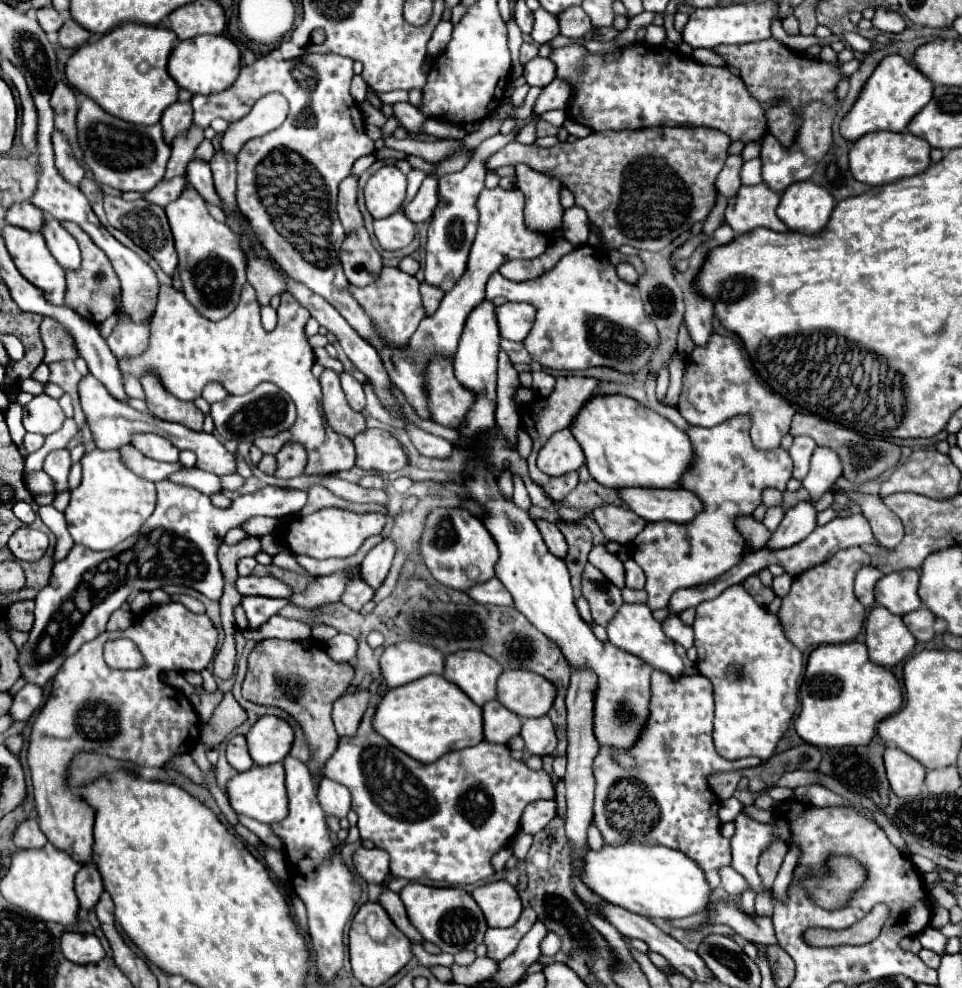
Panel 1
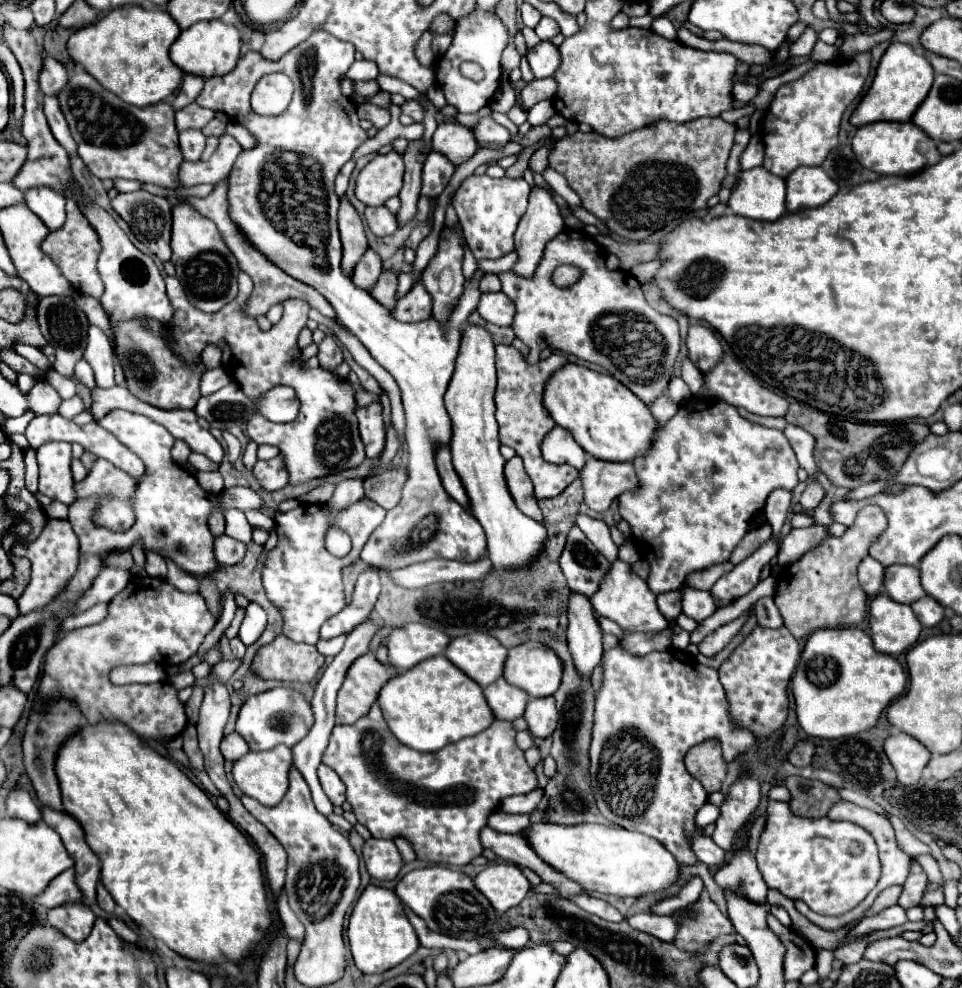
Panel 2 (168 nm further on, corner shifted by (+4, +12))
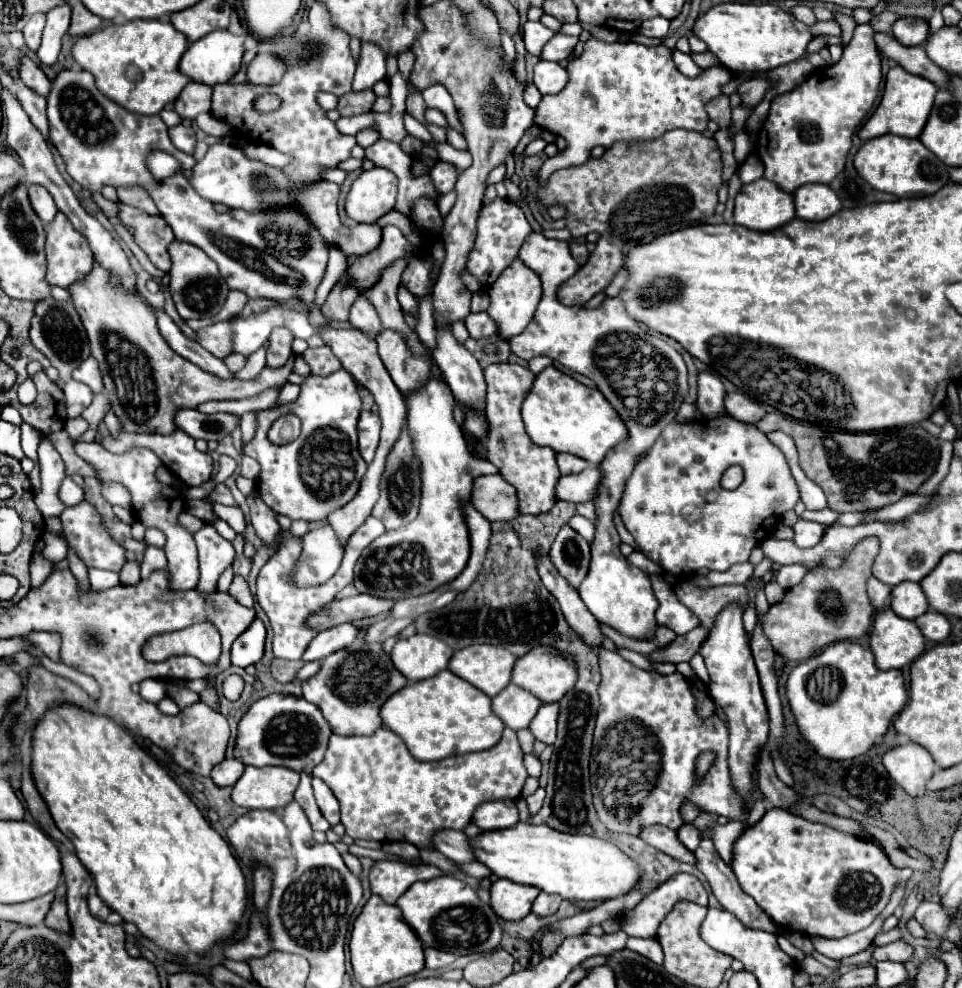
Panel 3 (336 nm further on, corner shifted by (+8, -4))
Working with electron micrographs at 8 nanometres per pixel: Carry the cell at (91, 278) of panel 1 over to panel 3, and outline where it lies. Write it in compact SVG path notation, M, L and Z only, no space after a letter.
M62 212L46 224L46 260L46 280L60 288L68 288L72 282L82 280L92 268L94 258L88 240L74 230Z

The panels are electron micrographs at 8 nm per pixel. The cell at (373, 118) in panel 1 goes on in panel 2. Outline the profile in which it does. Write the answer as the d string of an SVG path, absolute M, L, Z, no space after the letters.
M376 80L356 82L356 84L354 84L354 92L356 92L358 96L362 96L362 98L370 98L370 96L374 96L378 90L380 90L380 88L378 88L378 82L376 82Z

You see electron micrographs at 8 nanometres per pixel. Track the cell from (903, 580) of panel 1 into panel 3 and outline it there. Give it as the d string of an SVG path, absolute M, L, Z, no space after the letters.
M900 582L892 590L890 608L898 616L914 620L914 618L918 618L920 614L924 614L928 610L928 600L926 600L920 584L916 584L916 582Z

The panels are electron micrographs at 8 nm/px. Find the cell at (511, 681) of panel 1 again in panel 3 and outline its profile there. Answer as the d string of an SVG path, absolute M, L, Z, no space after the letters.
M548 646L532 648L528 654L518 658L514 672L512 672L512 682L522 686L522 688L528 688L544 704L546 702L558 702L568 690L574 688L576 680L578 680L578 672L576 672L576 662L572 660L572 656L562 654L558 650L552 650Z

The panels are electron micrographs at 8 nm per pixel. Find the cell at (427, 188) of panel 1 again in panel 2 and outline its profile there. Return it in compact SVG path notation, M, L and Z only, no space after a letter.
M430 150L422 168L420 196L438 198L440 192L446 188L448 180L452 178L452 174L454 174L454 164L444 154Z

